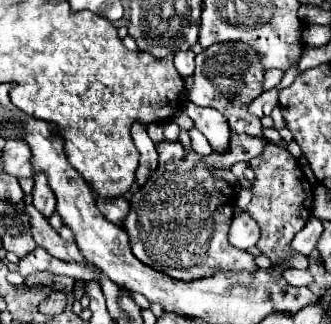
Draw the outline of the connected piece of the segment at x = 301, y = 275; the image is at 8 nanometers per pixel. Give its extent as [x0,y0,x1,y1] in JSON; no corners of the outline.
[283,268,311,286]

